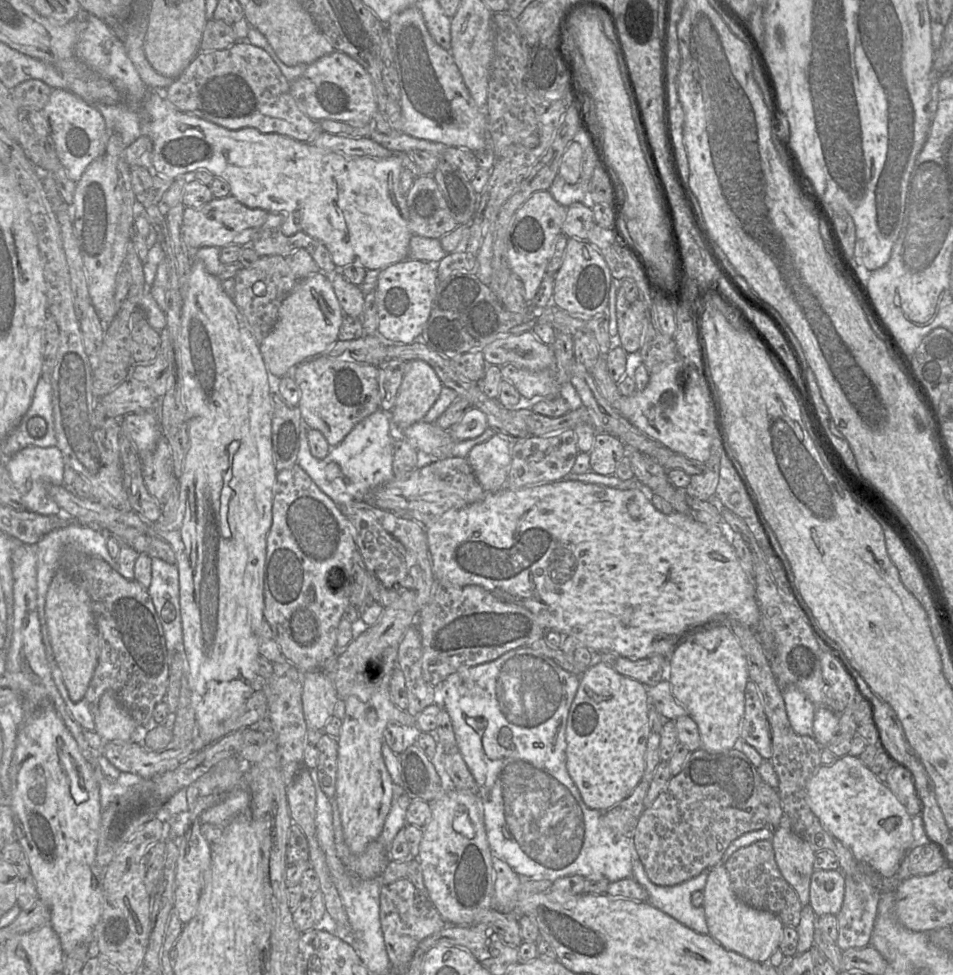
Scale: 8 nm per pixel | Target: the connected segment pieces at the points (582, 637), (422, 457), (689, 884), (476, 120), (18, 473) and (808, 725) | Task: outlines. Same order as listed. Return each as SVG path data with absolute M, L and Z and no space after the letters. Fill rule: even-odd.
M558 480L555 482L549 482L544 484L537 484L533 486L524 487L521 489L508 489L503 488L497 492L487 492L484 499L480 502L471 504L464 508L449 511L443 514L438 520L436 520L432 525L426 526L427 542L429 553L432 562L432 569L434 573L435 580L440 582L445 586L466 586L466 585L477 585L486 589L492 593L498 599L512 604L517 604L525 607L531 611L538 619L539 623L548 630L555 630L562 634L574 636L579 641L581 641L585 646L594 652L609 652L618 654L620 656L629 659L643 659L652 655L662 655L666 658L670 658L671 654L675 648L682 643L688 636L693 633L703 631L716 627L718 625L732 623L740 623L745 626L749 626L751 629L756 629L757 625L761 619L761 613L759 605L756 598L755 586L751 577L749 577L736 556L736 553L729 542L729 534L723 529L722 526L708 526L705 527L701 523L695 521L691 516L673 512L669 515L662 514L655 509L651 501L649 501L646 496L637 489L630 490L620 490L599 484L584 483L577 480Z
M423 420L402 429L401 432L403 437L417 449L417 467L448 457L467 457L475 445L487 441L496 434L488 427L474 439L456 441L450 431L443 430L436 423L426 423Z
M634 845L634 858L632 861L632 878L646 889L648 893L647 902L649 902L652 906L656 907L657 909L668 914L669 916L673 917L686 927L700 934L706 934L706 935L709 934L709 929L705 918L704 908L703 906L695 907L691 902L691 896L692 893L695 891L704 890L709 870L710 869L706 869L697 876L674 886L656 885L649 880L641 861L636 856L635 845Z
M417 5L395 14L385 26L399 78L402 132L472 152L490 144L484 110L474 103L450 51L439 46L429 34Z
M57 446L26 447L5 459L5 468L22 498L27 491L28 480L51 480L52 486L63 485L64 460Z
M793 684L782 690L782 696L793 731L798 735L813 737L813 719L817 707Z

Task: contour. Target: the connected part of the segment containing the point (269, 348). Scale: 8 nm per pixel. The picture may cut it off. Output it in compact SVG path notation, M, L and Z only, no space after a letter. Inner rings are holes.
M318 272L298 282L283 300L273 329L259 344L267 372L283 377L305 360L322 355L338 340L343 316L332 282L326 274Z

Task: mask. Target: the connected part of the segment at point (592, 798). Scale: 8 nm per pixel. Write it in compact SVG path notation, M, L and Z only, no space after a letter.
M595 662L581 675L580 684L570 707L566 723L566 768L587 807L599 811L607 811L626 799L641 782L645 771L646 749L649 737L649 707L648 688L634 679L619 674L605 663Z

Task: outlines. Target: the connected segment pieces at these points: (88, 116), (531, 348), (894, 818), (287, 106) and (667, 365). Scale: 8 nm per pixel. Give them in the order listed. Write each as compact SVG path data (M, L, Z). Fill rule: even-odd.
M62 88L52 89L42 114L48 124L59 162L66 169L68 177L77 183L86 168L105 150L111 132L102 114L95 105Z
M532 331L501 337L482 349L487 365L513 364L531 371L554 368L553 348L540 341Z
M845 755L831 765L822 765L807 782L807 803L821 825L853 854L859 864L868 864L883 877L896 875L900 864L914 845L913 823L904 806L858 757Z
M237 41L224 50L200 52L184 72L161 92L179 111L229 130L252 127L261 133L277 133L301 142L311 142L323 132L320 122L309 118L298 108L290 93L290 83L272 58L263 49L247 41Z
M679 357L654 366L644 390L621 396L618 411L641 432L674 453L704 463L710 456L714 425L705 383L696 367Z

